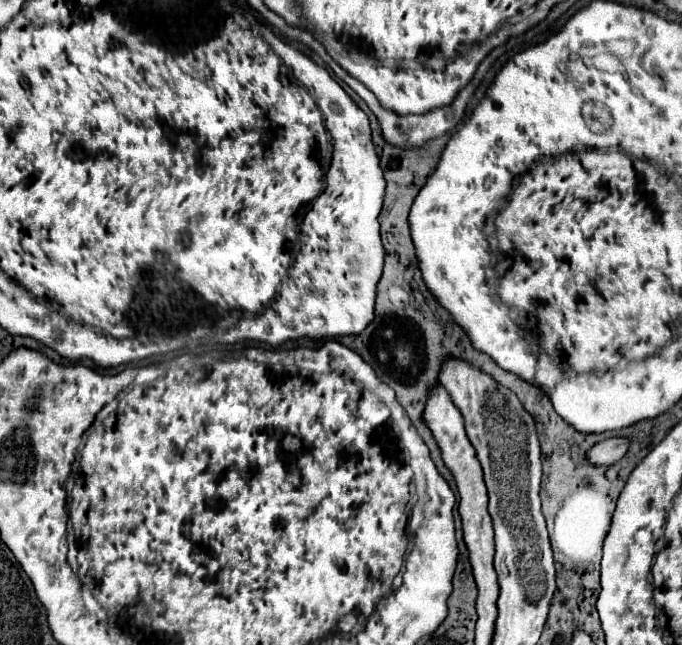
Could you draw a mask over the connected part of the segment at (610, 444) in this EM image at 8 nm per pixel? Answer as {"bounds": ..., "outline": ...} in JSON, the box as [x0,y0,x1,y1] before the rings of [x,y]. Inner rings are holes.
{"bounds":[588,437,630,465],"outline":[[[612,437],[612,439],[604,439],[600,443],[596,443],[590,453],[588,453],[588,461],[594,465],[612,465],[616,461],[620,461],[626,451],[630,447],[630,437]]]}

